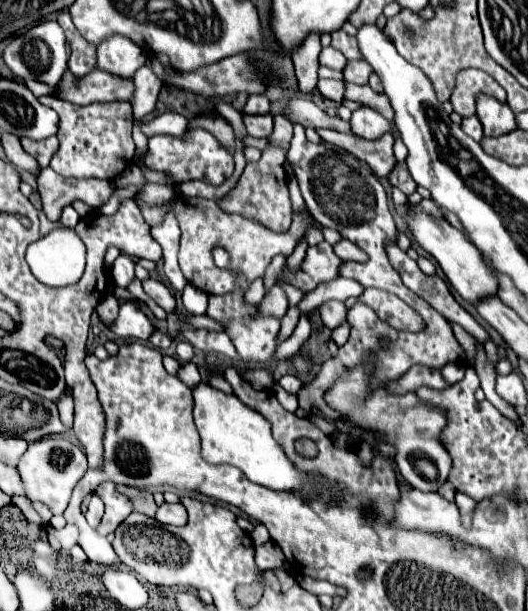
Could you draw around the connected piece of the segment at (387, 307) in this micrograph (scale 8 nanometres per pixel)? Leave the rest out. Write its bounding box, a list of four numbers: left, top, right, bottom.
[346,289,424,331]

